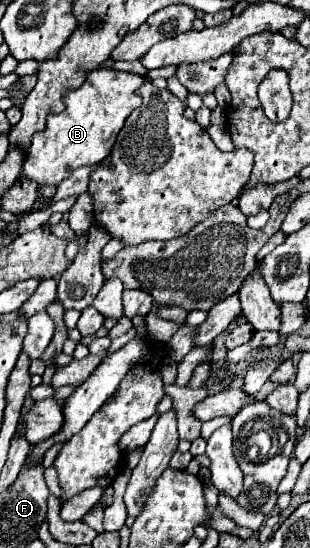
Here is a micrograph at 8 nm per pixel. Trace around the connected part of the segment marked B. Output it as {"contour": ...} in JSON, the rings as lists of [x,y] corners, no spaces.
{"contour":[[[108,67],[92,69],[78,89],[64,93],[64,111],[50,113],[46,117],[46,127],[32,135],[22,173],[36,183],[58,185],[78,167],[104,161],[110,155],[128,115],[142,103],[138,95],[142,83],[144,77],[136,73],[116,71]]]}

